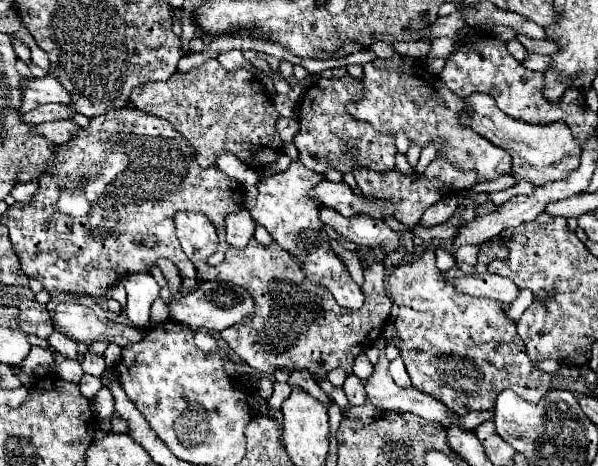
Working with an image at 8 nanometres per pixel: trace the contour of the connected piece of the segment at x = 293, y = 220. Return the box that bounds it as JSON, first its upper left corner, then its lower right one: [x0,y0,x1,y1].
[249,159,365,309]

